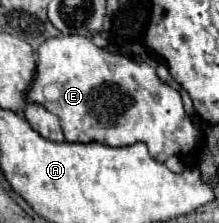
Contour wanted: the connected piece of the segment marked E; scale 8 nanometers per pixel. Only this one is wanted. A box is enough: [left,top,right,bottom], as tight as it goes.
[25,36,199,166]

